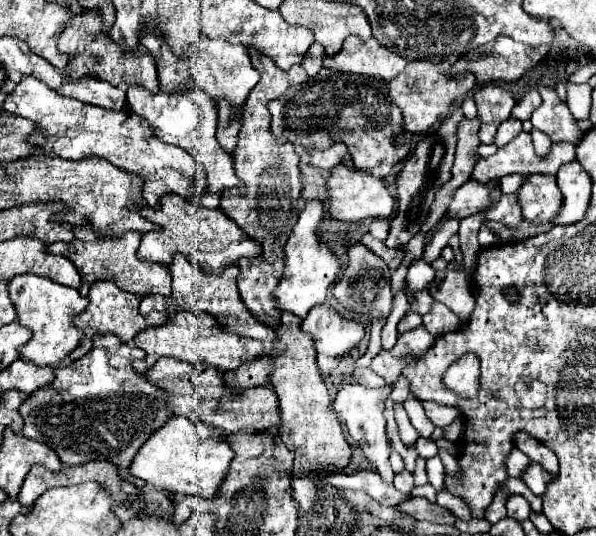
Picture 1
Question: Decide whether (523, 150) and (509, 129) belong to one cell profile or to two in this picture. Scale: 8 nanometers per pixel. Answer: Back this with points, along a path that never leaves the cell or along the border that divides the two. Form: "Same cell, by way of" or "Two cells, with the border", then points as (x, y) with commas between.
Two cells, with the border (499, 149), (506, 146), (506, 144), (509, 144), (516, 136), (518, 136), (520, 132), (523, 131)

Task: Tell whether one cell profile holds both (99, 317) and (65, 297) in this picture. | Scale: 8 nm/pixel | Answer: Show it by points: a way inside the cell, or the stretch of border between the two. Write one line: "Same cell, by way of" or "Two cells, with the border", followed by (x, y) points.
Two cells, with the border (68, 360), (69, 355), (82, 343), (85, 336), (85, 332), (79, 330), (74, 325), (74, 318), (88, 307), (88, 297)

